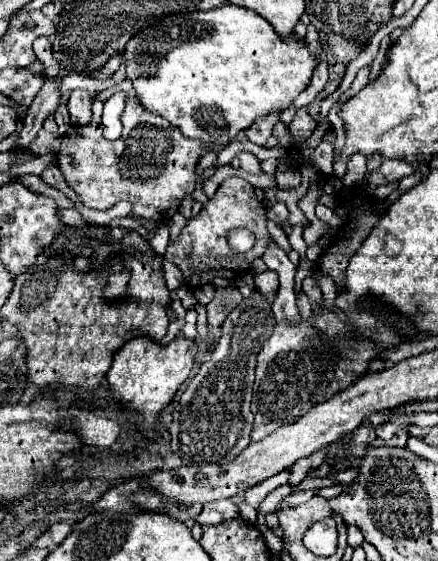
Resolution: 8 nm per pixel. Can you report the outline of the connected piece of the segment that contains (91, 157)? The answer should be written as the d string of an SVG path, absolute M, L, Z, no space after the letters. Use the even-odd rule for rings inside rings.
M124 80L124 84L116 86L116 88L126 92L126 108L124 108L124 112L120 116L120 120L124 124L122 138L118 138L116 142L110 142L110 140L106 140L102 136L102 120L100 120L102 106L114 94L114 88L108 88L108 90L100 92L94 98L92 124L90 126L72 126L64 134L62 148L60 148L58 156L56 156L56 164L58 164L60 172L64 174L66 182L70 184L70 188L82 198L82 204L86 208L92 208L92 210L110 210L116 202L128 200L132 204L132 218L146 218L146 220L152 220L156 224L158 222L168 222L178 212L182 198L186 194L194 192L194 186L196 186L194 168L196 168L198 158L204 152L204 146L202 146L200 140L184 138L180 134L180 130L174 128L174 126L170 126L170 124L166 124L162 128L150 126L150 124L138 124L138 114L148 114L148 112L142 108L142 104L138 104L130 82Z

